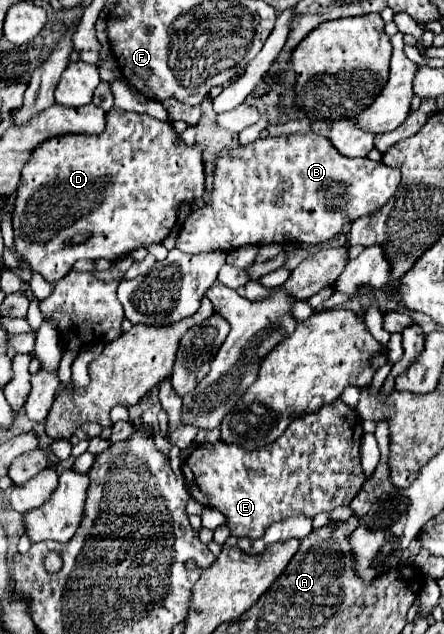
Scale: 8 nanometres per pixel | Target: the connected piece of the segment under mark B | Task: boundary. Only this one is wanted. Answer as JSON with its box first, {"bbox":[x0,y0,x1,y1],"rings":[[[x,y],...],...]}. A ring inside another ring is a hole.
{"bbox":[175,133,401,253],"rings":[[[315,133],[297,135],[269,135],[259,137],[249,145],[239,145],[225,149],[221,157],[215,159],[213,169],[213,191],[205,201],[205,207],[195,209],[181,225],[175,247],[183,253],[205,253],[205,251],[233,251],[243,245],[269,245],[269,243],[307,243],[317,245],[331,241],[345,229],[345,225],[355,219],[373,213],[385,205],[399,187],[401,173],[387,167],[381,161],[349,159],[337,153],[327,137]]]}

